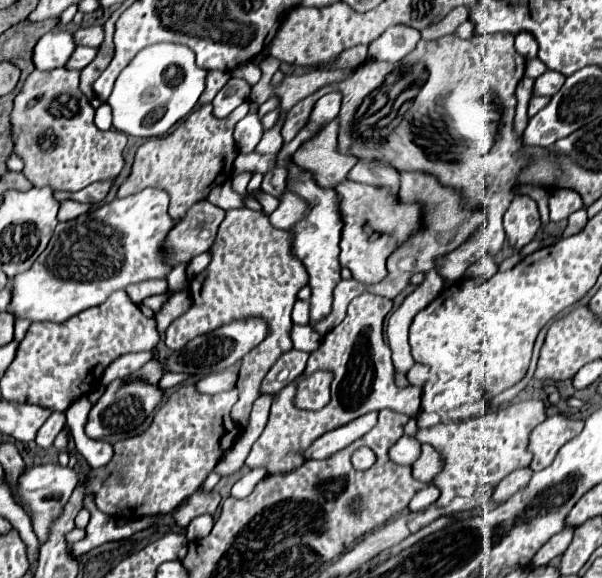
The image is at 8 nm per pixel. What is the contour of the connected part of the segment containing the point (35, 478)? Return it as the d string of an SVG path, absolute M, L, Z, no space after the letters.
M50 463L30 467L30 469L26 469L24 475L20 475L18 495L28 503L30 511L32 511L32 521L34 521L32 525L34 525L34 533L40 543L44 543L44 539L48 537L48 529L50 529L52 521L62 513L62 507L70 499L78 481L80 481L78 471L74 471L70 467L62 467L62 465L50 465Z

